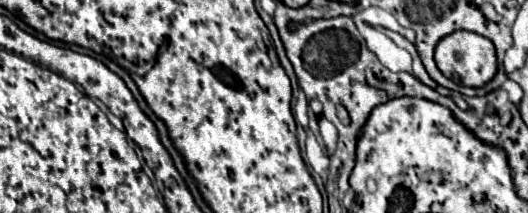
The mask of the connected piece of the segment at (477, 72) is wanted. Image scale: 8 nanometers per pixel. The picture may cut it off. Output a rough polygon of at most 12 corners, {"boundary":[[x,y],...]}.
{"boundary":[[454,31],[436,45],[444,77],[486,85],[498,69],[492,41]]}

